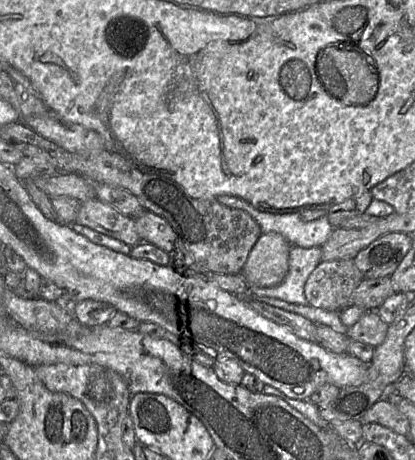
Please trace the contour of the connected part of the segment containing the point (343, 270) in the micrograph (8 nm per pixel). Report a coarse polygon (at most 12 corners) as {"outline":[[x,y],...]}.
{"outline":[[351,259],[321,261],[305,283],[310,306],[341,311],[363,279]]}

